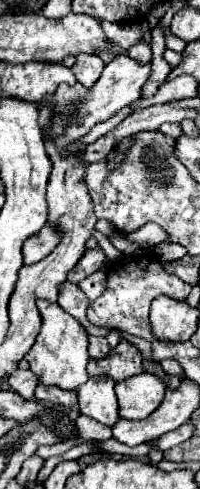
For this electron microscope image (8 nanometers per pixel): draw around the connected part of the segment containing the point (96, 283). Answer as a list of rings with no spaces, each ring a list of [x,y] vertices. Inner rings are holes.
[[[98,270],[98,272],[90,274],[88,278],[84,278],[78,286],[88,296],[88,300],[90,298],[98,298],[106,290],[106,272],[104,270]]]

